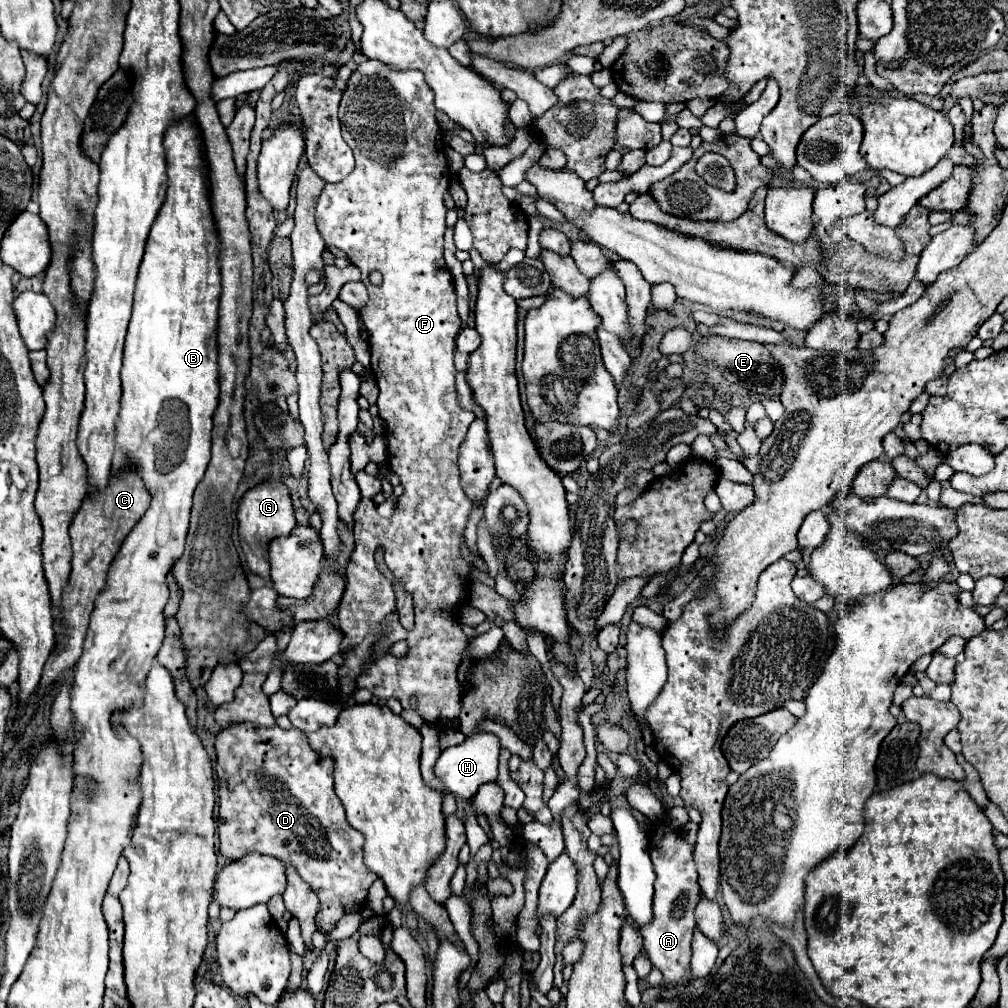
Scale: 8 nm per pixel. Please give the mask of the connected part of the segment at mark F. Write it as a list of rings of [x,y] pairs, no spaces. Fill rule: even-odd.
[[[364,60],[352,72],[340,102],[340,122],[342,136],[354,152],[356,168],[342,182],[326,184],[316,204],[316,224],[326,246],[346,252],[352,264],[362,270],[362,282],[368,282],[370,300],[360,316],[370,332],[370,368],[380,388],[376,404],[380,410],[378,416],[384,420],[388,462],[404,486],[404,494],[400,496],[390,518],[382,518],[376,512],[376,504],[372,500],[360,500],[354,512],[356,548],[346,566],[346,590],[338,606],[338,628],[348,640],[342,656],[350,654],[360,642],[364,642],[372,626],[384,626],[386,630],[374,642],[372,660],[364,662],[362,674],[356,678],[356,688],[366,688],[376,698],[396,698],[404,710],[412,708],[408,698],[418,694],[416,710],[422,720],[428,726],[446,730],[460,718],[462,696],[468,686],[470,672],[474,672],[478,660],[472,656],[470,640],[464,636],[454,614],[454,602],[468,602],[466,594],[470,594],[472,584],[470,564],[462,556],[460,546],[468,514],[472,510],[472,500],[460,486],[458,450],[464,442],[468,426],[476,416],[474,412],[468,412],[460,406],[456,392],[454,340],[460,332],[462,320],[456,310],[452,276],[442,258],[442,242],[446,232],[444,192],[448,192],[450,186],[450,170],[442,142],[444,130],[438,126],[434,92],[428,88],[424,74],[420,70],[392,70],[380,60]],[[372,270],[378,270],[384,276],[380,286],[370,284],[368,274]],[[378,546],[386,550],[384,560],[388,570],[392,570],[392,574],[414,596],[414,630],[404,630],[398,620],[392,584],[380,574],[374,560],[374,550]],[[396,640],[406,640],[410,646],[402,658],[394,658],[386,652]]]

